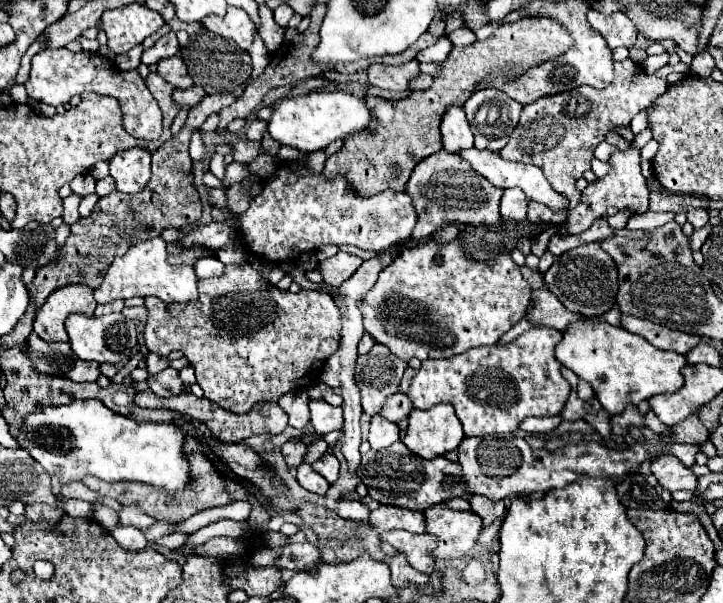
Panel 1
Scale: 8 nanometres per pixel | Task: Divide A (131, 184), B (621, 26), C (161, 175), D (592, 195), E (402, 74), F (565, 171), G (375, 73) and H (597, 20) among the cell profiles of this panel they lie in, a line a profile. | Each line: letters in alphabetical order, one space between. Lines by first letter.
A
B H
C
D
E G
F

